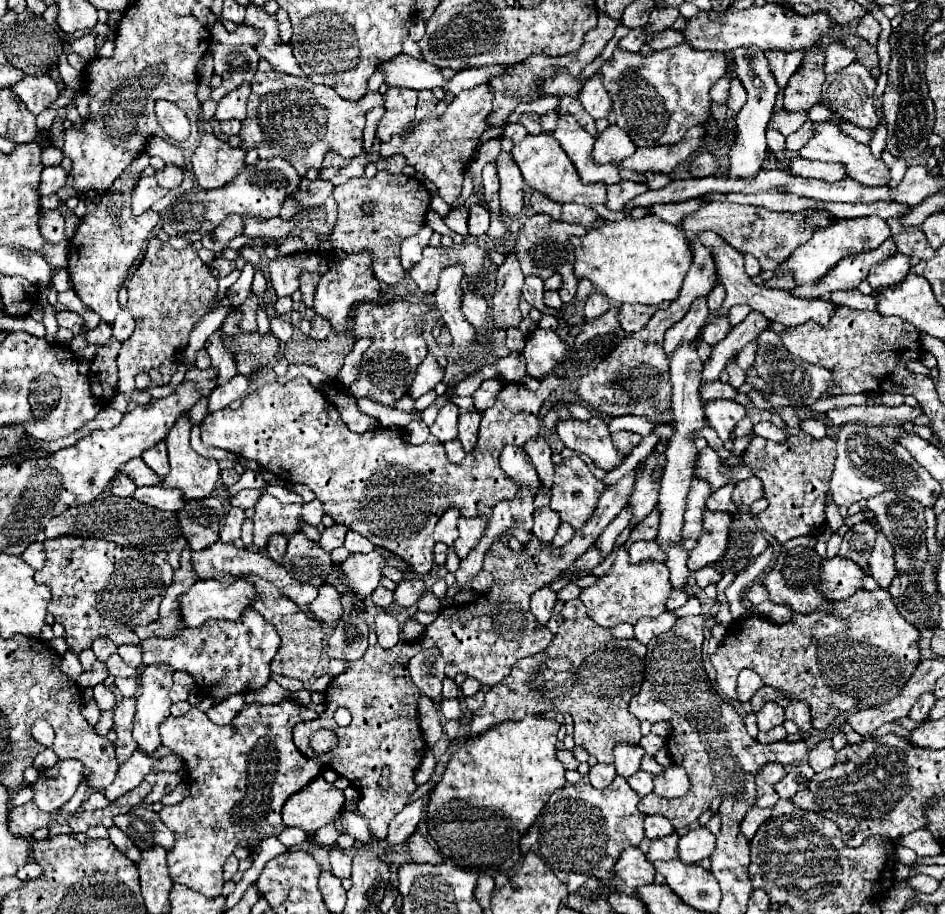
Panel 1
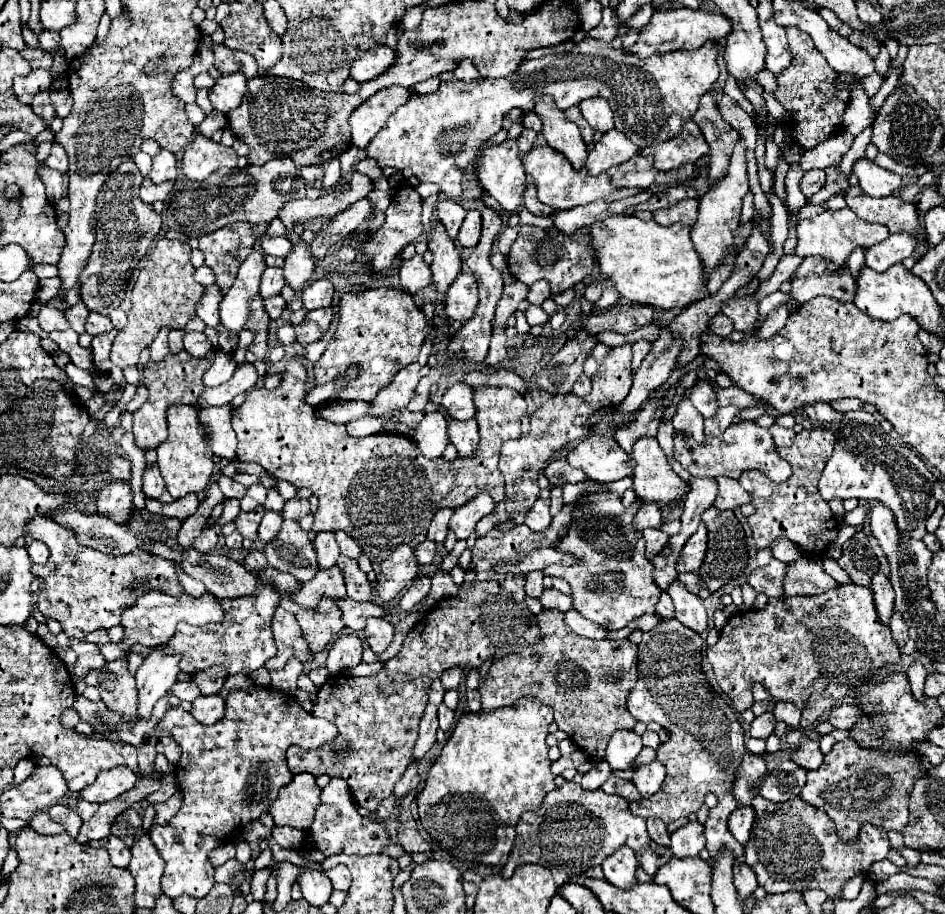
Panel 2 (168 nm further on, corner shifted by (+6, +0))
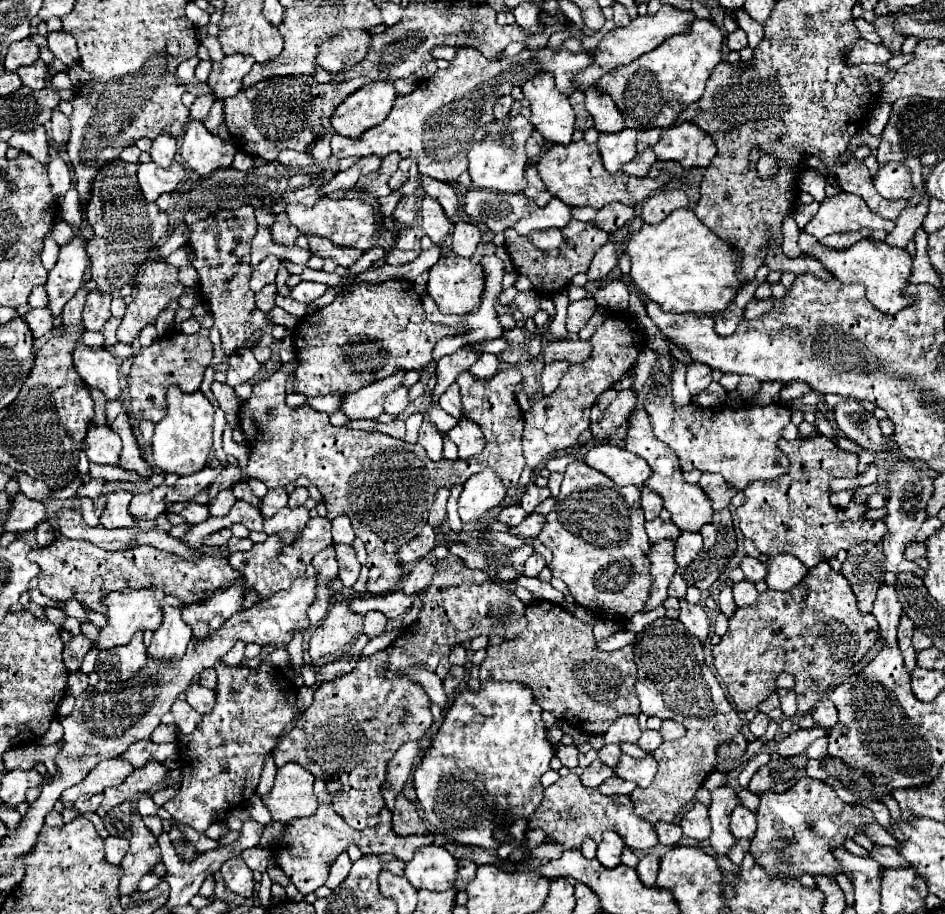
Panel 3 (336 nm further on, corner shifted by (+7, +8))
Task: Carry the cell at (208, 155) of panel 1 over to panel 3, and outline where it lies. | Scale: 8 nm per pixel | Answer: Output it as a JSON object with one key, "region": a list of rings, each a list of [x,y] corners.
{"region":[[[192,120],[186,126],[180,144],[180,158],[188,168],[198,172],[200,176],[210,174],[216,168],[232,166],[234,154],[236,146],[208,132],[200,120]]]}

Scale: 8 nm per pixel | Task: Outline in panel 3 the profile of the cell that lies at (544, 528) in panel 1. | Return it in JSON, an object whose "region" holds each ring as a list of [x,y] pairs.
{"region":[[[528,484],[526,490],[524,490],[524,494],[522,494],[522,498],[520,498],[520,506],[530,514],[530,512],[534,512],[534,510],[540,506],[540,502],[544,502],[548,496],[550,496],[550,490],[548,490],[548,488],[538,488],[538,486],[534,486],[534,484]]]}

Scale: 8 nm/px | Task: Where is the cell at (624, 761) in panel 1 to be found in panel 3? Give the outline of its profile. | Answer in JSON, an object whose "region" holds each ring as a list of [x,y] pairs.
{"region":[[[620,716],[610,726],[610,730],[604,734],[604,742],[606,744],[624,744],[624,742],[636,744],[640,734],[642,734],[642,730],[638,728],[636,716]]]}

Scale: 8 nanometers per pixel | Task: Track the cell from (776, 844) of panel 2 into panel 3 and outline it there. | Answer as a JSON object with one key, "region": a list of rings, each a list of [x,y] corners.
{"region":[[[808,776],[788,792],[762,792],[758,798],[758,830],[750,842],[750,854],[754,862],[766,870],[766,874],[782,880],[796,880],[802,874],[834,880],[838,874],[846,874],[832,850],[844,846],[844,842],[854,834],[866,834],[866,828],[874,822],[870,808],[842,802],[832,786]]]}

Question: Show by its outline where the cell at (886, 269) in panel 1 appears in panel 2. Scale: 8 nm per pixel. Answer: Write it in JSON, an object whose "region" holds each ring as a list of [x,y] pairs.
{"region":[[[907,232],[891,234],[887,240],[875,244],[873,248],[867,250],[865,264],[869,268],[873,268],[875,272],[885,272],[893,264],[911,256],[915,250],[915,244],[917,244],[917,240],[913,234],[907,234]]]}

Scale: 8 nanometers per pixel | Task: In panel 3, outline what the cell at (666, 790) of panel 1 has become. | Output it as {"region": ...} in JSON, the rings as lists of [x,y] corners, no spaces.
{"region":[[[622,754],[618,768],[616,768],[616,776],[620,776],[622,780],[634,782],[640,788],[648,788],[656,776],[656,770],[658,770],[658,762],[650,754],[642,760],[636,760],[632,756]]]}

